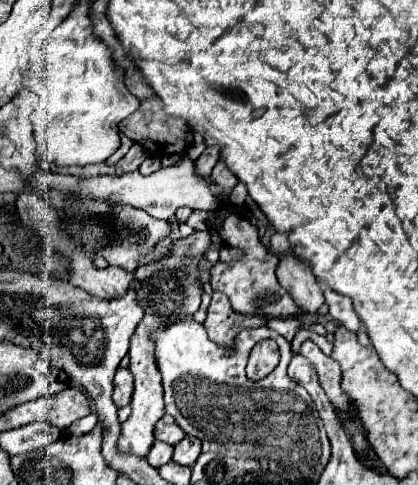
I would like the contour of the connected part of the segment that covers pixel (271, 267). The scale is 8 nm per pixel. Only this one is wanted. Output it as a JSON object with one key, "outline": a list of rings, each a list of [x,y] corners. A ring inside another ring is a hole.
{"outline":[[[223,207],[221,213],[221,239],[229,249],[239,249],[241,257],[233,259],[229,263],[215,263],[211,267],[211,287],[213,291],[221,291],[229,297],[231,307],[235,313],[241,315],[255,315],[255,317],[267,317],[267,315],[279,315],[279,317],[299,317],[301,309],[291,299],[291,295],[277,283],[275,277],[275,265],[277,255],[271,253],[259,239],[259,231],[255,225],[251,225],[247,219],[237,215],[237,211]]]}

